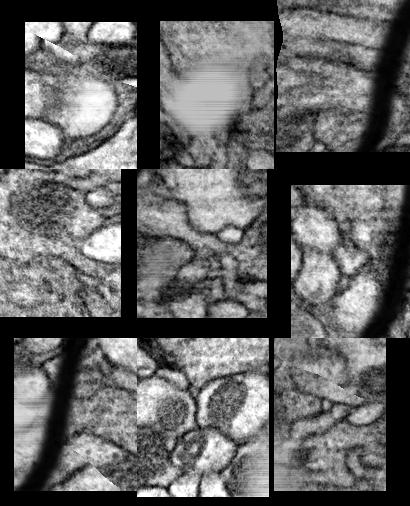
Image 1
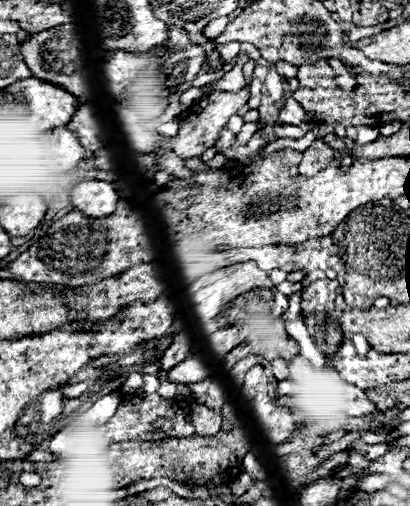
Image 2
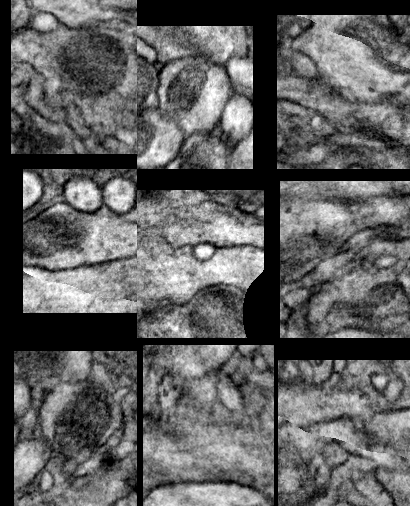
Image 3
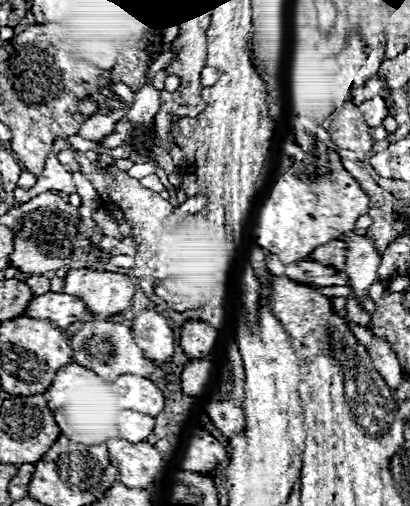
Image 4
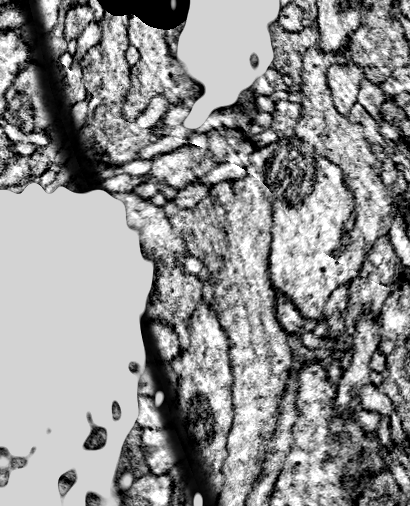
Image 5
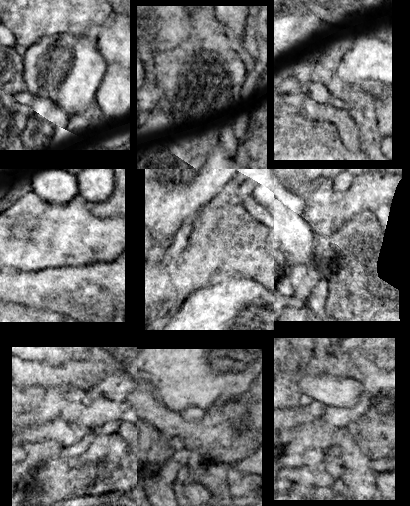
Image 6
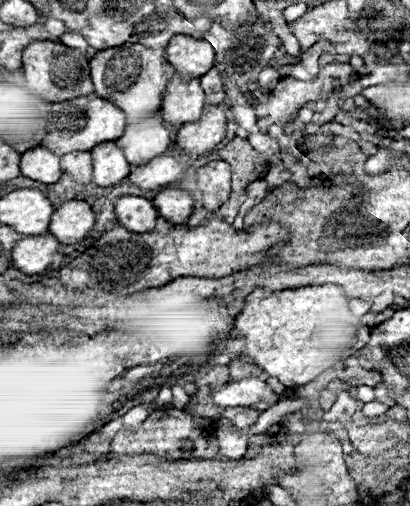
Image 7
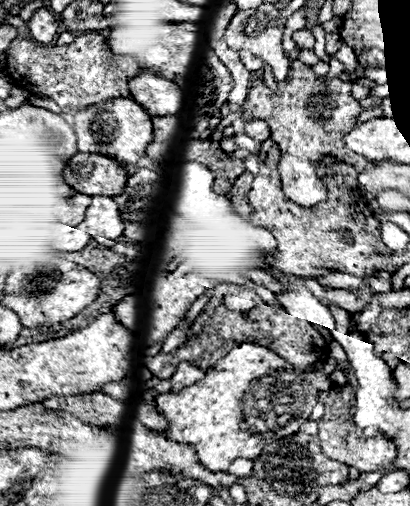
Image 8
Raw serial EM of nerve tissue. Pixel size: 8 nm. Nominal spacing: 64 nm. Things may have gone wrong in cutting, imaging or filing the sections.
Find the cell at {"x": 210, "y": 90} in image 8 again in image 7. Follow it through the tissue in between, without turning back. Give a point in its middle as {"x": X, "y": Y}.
{"x": 240, "y": 55}

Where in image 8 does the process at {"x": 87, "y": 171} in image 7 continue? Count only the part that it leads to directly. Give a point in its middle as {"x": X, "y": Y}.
{"x": 69, "y": 211}

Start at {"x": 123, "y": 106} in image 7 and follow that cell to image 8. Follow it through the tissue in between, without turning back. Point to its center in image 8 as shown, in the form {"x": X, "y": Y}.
{"x": 117, "y": 130}

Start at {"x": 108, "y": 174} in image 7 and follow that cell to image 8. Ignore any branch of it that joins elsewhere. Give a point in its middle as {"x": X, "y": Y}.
{"x": 103, "y": 224}

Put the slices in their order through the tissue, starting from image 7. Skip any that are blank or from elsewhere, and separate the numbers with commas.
7, 2, 4, 3, 5, 6, 1, 8

